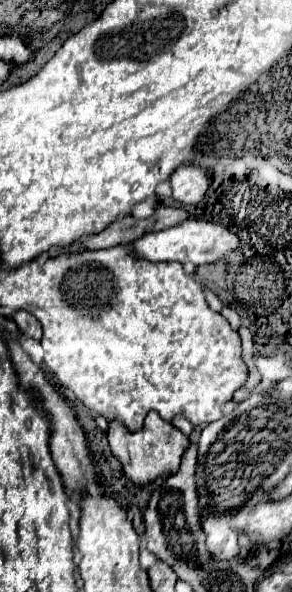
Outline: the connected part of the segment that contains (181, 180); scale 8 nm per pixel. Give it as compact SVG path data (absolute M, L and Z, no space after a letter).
M194 165L178 167L174 175L170 175L170 183L174 189L174 199L186 205L198 205L208 189L208 175Z

